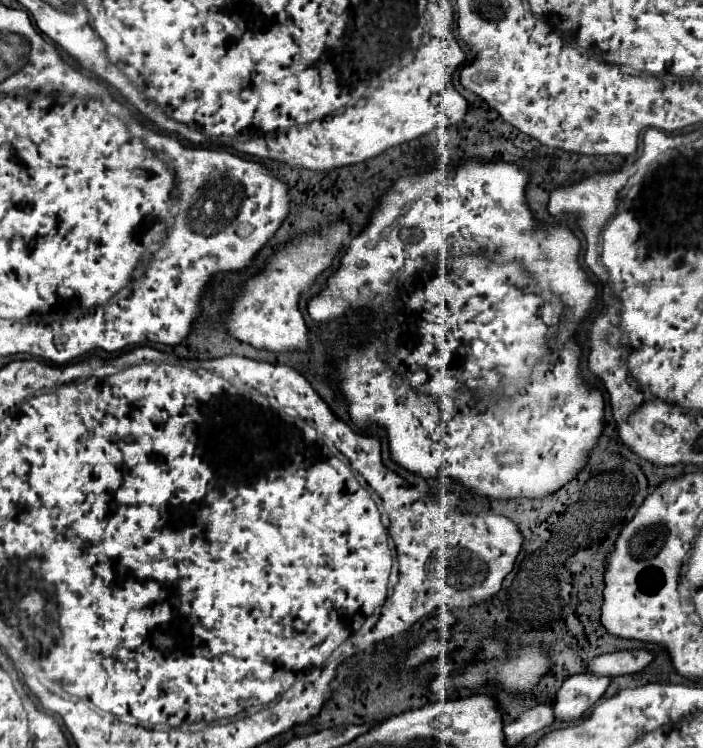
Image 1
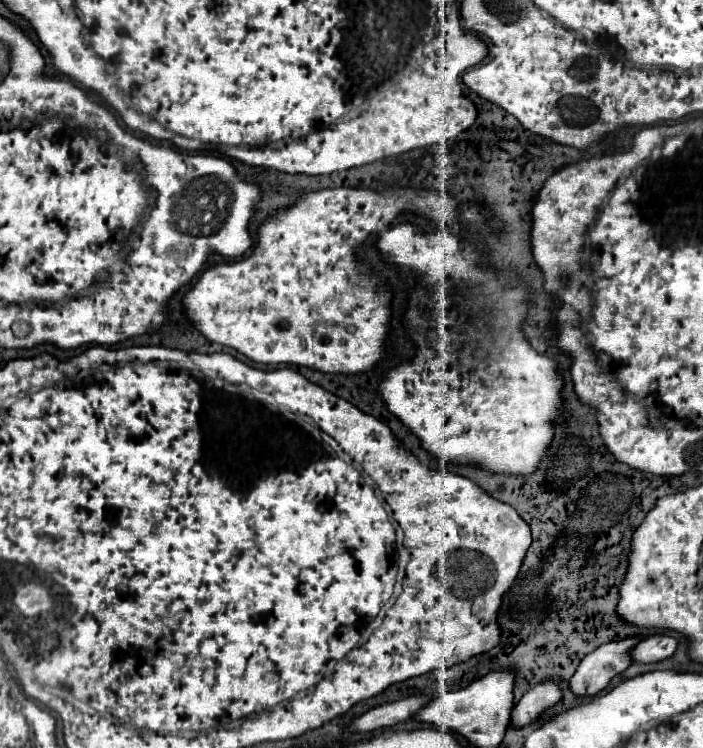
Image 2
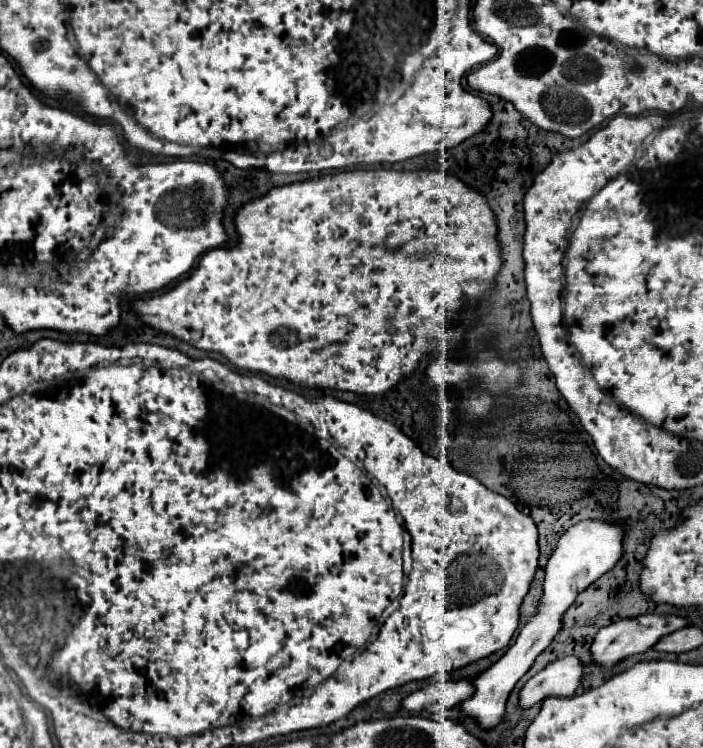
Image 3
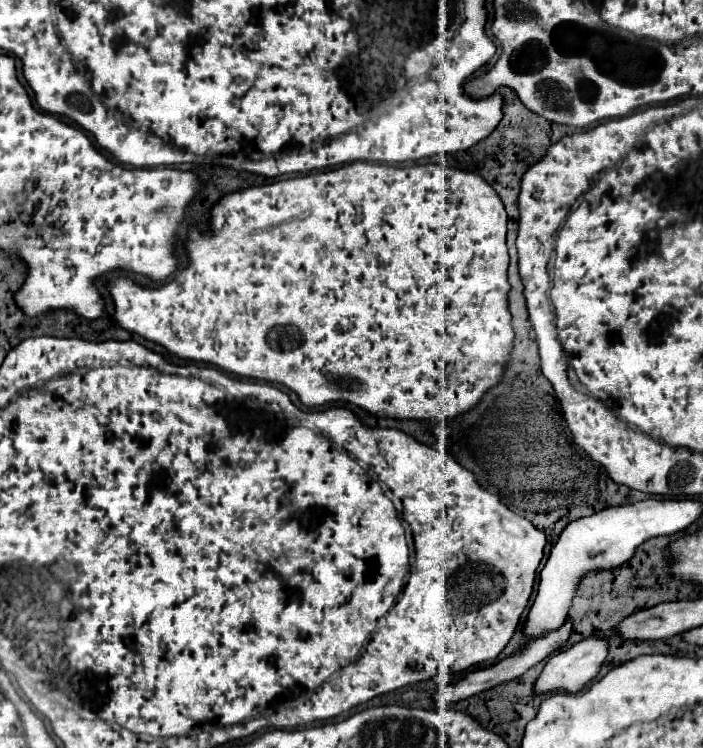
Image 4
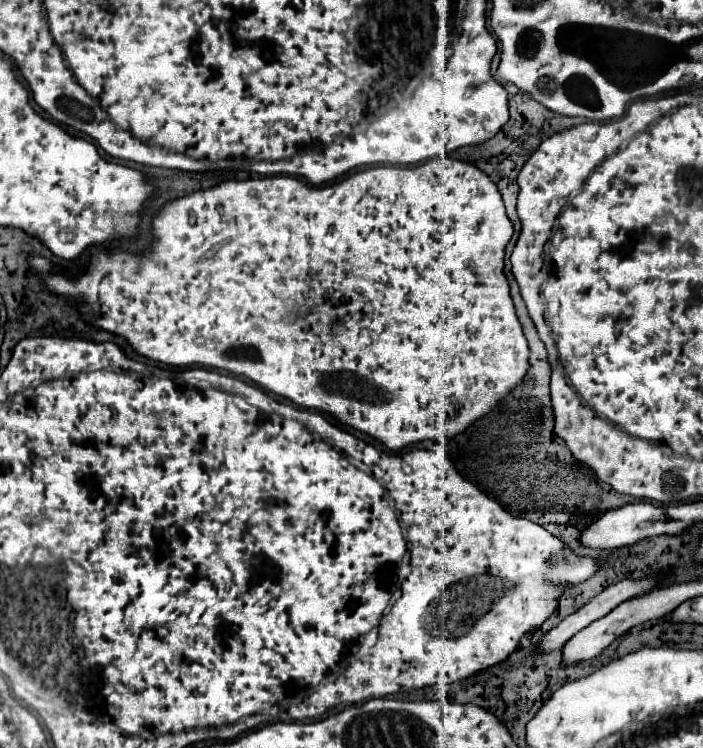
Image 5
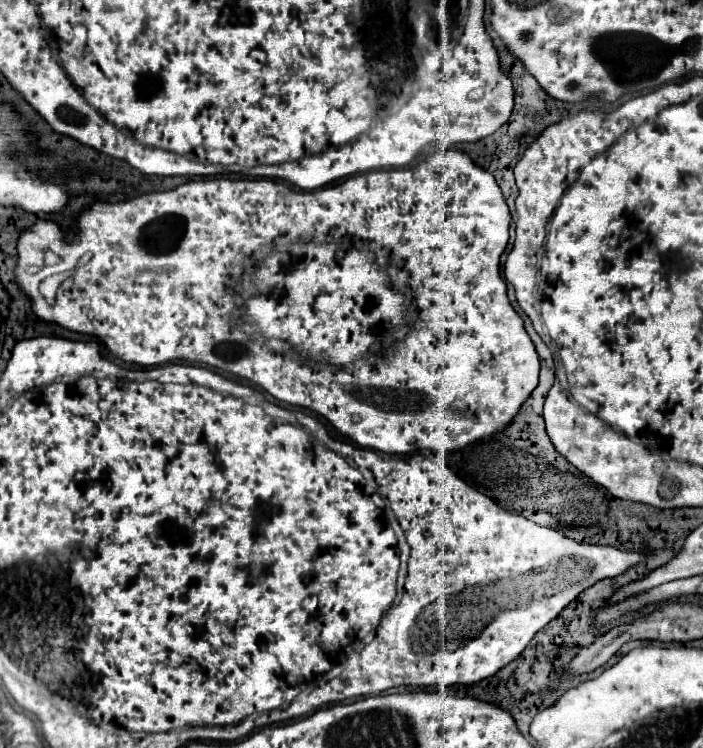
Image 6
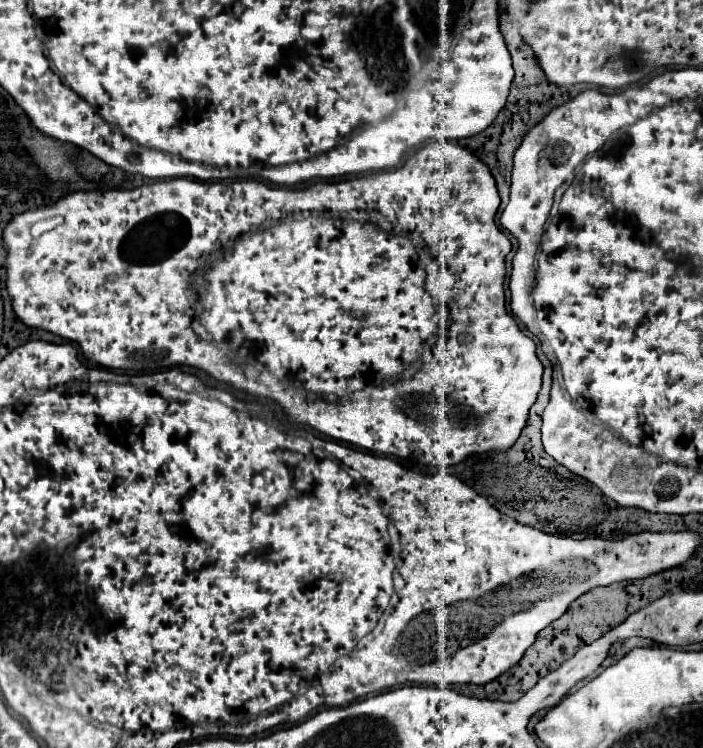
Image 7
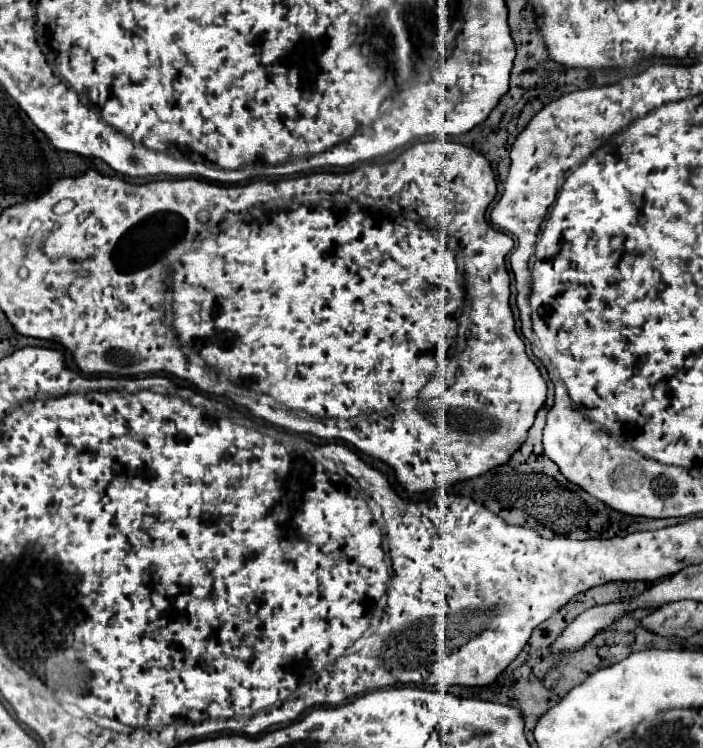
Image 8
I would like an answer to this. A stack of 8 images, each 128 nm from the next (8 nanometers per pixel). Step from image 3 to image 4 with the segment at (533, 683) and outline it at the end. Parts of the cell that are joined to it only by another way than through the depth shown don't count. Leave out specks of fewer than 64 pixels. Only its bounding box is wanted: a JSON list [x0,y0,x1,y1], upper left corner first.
[534,636,608,694]

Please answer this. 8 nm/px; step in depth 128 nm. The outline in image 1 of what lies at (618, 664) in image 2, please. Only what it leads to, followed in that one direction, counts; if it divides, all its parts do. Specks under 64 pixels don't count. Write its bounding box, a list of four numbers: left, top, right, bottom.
[554,672,608,722]

